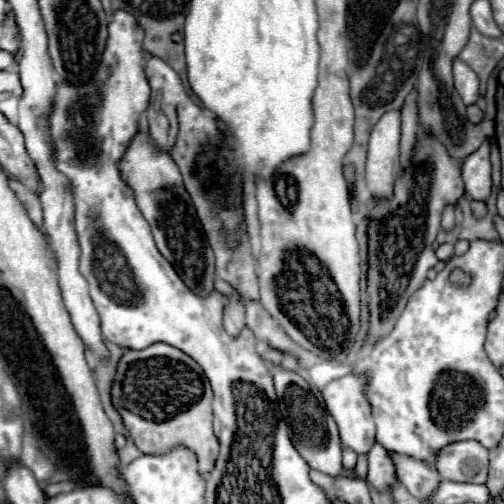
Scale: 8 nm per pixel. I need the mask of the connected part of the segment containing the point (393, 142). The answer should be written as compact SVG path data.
M389 111L371 131L367 155L367 187L375 197L391 197L393 181L399 175L401 111Z

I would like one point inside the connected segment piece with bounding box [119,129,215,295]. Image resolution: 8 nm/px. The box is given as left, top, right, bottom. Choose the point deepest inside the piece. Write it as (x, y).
(157, 185)

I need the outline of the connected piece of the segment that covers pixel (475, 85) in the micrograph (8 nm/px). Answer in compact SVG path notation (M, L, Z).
M461 59L453 61L453 77L455 77L455 89L461 95L465 105L473 105L479 99L479 77L477 73L463 63Z

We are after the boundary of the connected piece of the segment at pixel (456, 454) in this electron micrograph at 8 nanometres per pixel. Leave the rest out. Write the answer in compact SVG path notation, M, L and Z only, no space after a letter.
M459 441L437 453L435 469L443 479L463 483L485 483L489 451L477 441Z

